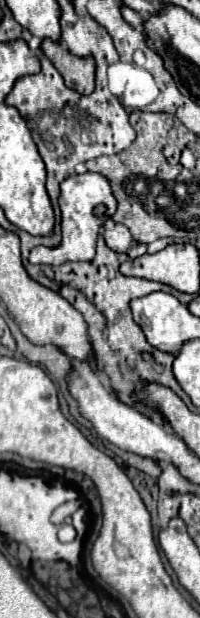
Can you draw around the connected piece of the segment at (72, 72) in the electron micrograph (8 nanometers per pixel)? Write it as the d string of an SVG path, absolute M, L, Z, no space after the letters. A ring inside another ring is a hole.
M44 39L42 41L44 55L52 61L52 65L62 75L64 83L70 89L76 89L82 95L94 91L94 59L92 57L78 57L64 49L58 41Z

